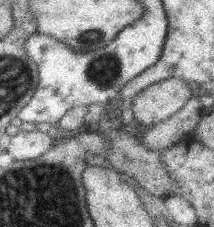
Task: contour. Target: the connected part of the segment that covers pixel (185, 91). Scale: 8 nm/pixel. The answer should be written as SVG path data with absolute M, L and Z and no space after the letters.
M168 78L146 86L132 100L132 113L137 126L152 126L173 116L196 90L182 78Z

